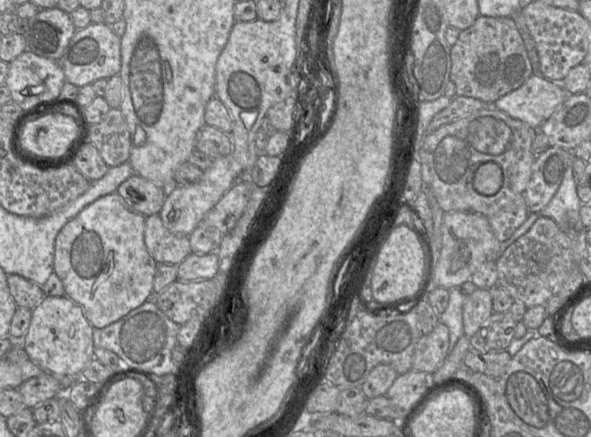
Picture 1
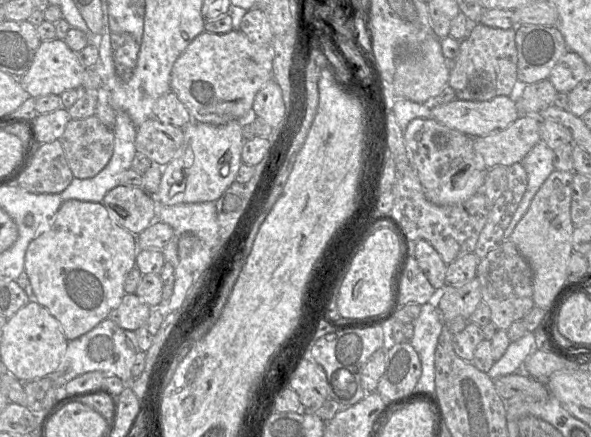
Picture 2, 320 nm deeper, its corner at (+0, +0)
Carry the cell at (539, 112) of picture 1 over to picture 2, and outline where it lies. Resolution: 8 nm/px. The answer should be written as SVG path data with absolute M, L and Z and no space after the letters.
M514 95L487 101L455 99L444 105L431 105L431 118L470 137L486 136L507 128L521 116Z

